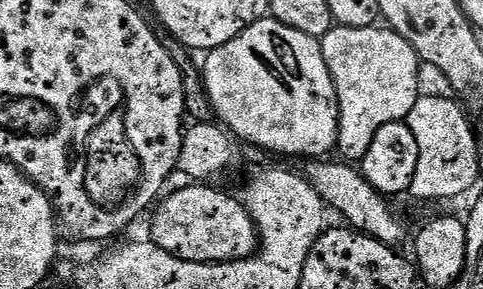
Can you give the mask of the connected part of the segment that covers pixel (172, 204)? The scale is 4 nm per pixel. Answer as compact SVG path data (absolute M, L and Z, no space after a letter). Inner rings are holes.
M207 183L189 184L192 184L189 188L180 188L172 193L169 191L155 205L151 213L151 243L186 262L222 264L225 260L247 260L258 248L256 224L251 214L234 197L216 188L207 188L204 185Z

